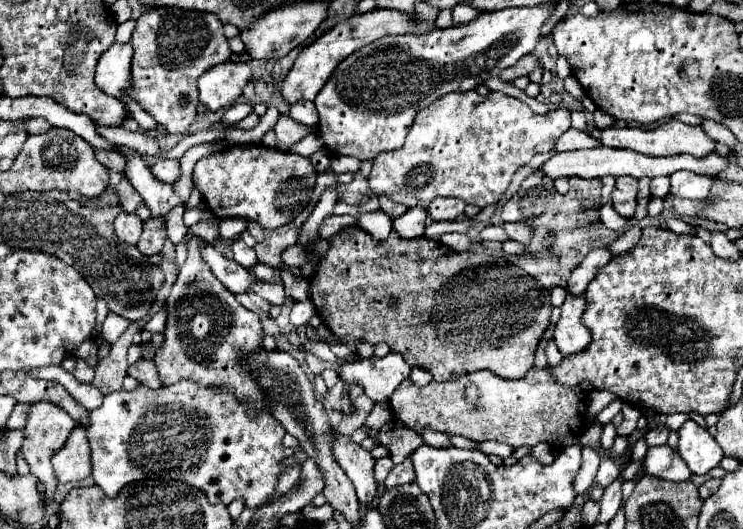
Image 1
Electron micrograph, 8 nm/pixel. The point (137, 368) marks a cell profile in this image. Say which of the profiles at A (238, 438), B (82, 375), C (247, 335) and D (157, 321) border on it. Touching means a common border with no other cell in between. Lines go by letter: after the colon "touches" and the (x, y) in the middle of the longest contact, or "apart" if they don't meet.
A: touches (148, 386)
B: apart
C: touches (157, 372)
D: apart

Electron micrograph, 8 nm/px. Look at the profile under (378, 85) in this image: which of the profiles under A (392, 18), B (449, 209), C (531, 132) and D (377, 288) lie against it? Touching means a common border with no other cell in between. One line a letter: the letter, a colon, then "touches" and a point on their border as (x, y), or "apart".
A: touches (357, 50)
B: apart
C: touches (416, 115)
D: apart

